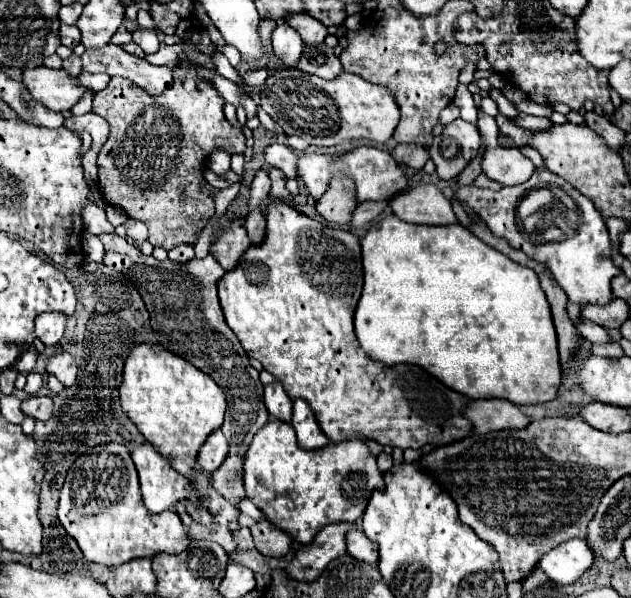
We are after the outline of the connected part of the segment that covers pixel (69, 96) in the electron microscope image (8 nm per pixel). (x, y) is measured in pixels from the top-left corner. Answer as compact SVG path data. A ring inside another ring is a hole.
M49 67L23 69L21 83L31 91L35 101L51 111L71 109L85 93L85 87L77 85L77 81L67 77L65 71Z

